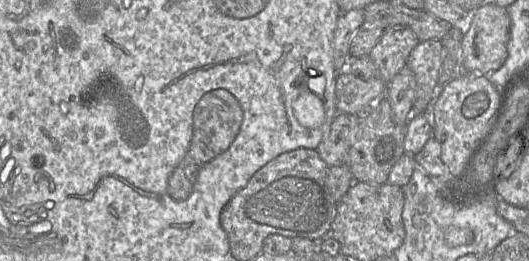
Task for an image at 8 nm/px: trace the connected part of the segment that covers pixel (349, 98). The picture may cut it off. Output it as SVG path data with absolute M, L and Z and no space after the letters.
M348 71L338 74L336 80L336 107L338 112L356 114L366 105L374 105L386 98L387 83L379 77L363 81Z

